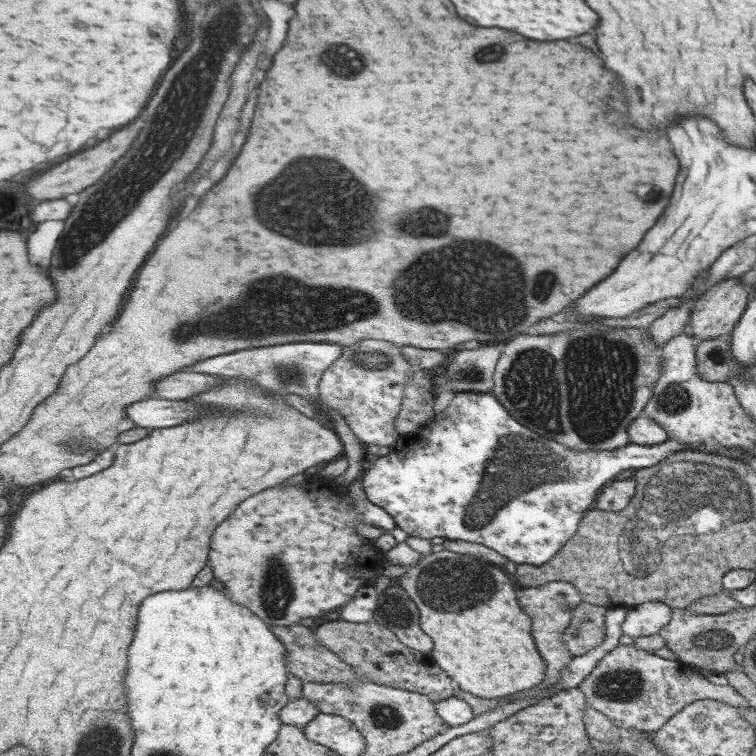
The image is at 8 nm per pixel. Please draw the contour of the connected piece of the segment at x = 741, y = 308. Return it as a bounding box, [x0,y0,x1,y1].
[687,277,747,341]

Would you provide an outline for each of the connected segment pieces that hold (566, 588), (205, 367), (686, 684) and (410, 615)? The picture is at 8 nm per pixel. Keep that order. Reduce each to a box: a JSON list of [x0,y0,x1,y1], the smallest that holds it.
[[454,580,584,716],[185,341,343,396],[577,644,748,732],[371,582,432,654]]

